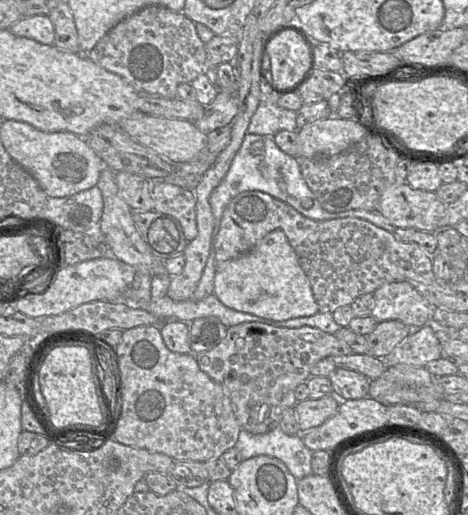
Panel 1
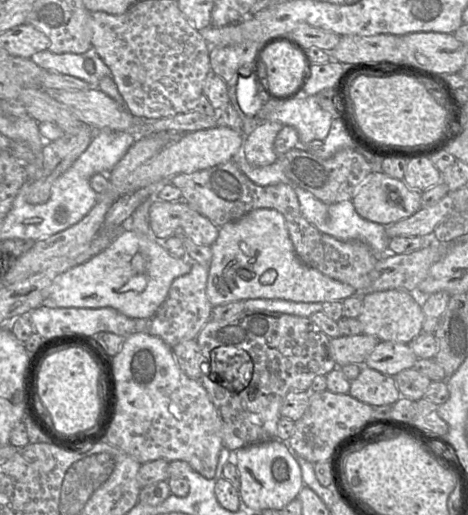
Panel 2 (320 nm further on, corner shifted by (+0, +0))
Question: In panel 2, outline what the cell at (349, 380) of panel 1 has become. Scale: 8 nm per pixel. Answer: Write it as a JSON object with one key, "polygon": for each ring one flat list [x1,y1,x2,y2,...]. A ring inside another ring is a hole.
{"polygon":[[366,365,357,378,351,381,348,392,357,400,374,406,393,405,401,396,395,377,382,374]]}

